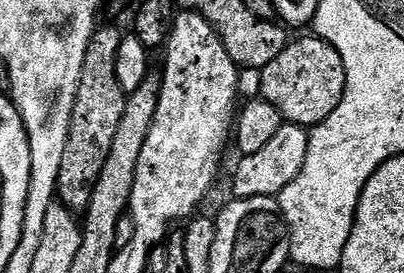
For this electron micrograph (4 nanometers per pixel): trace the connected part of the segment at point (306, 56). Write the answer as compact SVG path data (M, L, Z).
M313 34L287 43L282 53L260 70L259 77L260 99L271 102L288 123L299 124L306 130L312 129L314 124L322 124L345 93L343 58L339 58L326 40Z

